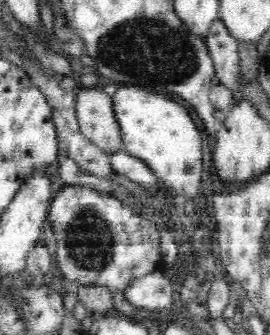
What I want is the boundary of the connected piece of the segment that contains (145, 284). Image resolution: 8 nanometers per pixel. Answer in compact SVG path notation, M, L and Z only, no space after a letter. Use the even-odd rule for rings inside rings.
M163 264L160 269L132 280L125 290L126 299L134 307L152 311L169 306L175 293L171 287L171 279L166 273L167 269Z

